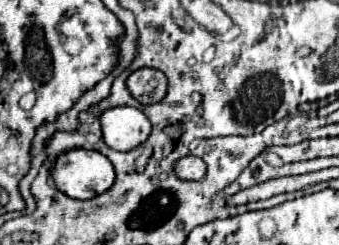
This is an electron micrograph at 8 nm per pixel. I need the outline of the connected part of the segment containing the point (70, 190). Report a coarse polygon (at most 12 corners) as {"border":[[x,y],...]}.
{"border":[[71,149],[51,177],[61,193],[91,199],[113,185],[103,153]]}

